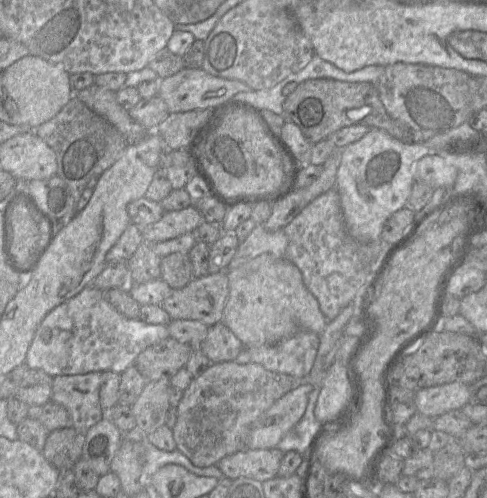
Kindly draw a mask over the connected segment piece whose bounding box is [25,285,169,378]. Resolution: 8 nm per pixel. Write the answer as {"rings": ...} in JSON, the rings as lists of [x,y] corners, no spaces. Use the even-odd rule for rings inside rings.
{"rings":[[[86,286],[77,295],[52,309],[38,326],[27,351],[25,366],[42,370],[51,377],[82,375],[91,372],[121,374],[134,365],[137,356],[146,348],[169,337],[167,325],[146,324],[138,319],[128,319],[113,309],[104,298],[104,291]]]}

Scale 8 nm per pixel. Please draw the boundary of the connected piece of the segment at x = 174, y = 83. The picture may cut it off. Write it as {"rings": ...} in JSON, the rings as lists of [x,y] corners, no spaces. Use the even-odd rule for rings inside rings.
{"rings":[[[180,69],[175,74],[155,81],[155,95],[166,104],[169,113],[181,113],[192,110],[213,110],[215,107],[226,103],[234,95],[241,92],[248,92],[252,89],[238,81],[227,80],[220,77],[211,76],[201,69],[182,70]]]}

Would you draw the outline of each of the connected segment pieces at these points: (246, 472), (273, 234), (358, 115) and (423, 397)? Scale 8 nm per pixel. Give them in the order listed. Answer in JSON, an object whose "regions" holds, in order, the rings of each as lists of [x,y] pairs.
{"regions":[[[[277,448],[243,449],[222,458],[216,466],[229,480],[245,477],[264,482],[278,476],[283,455]]],[[[257,224],[248,237],[239,243],[228,269],[236,268],[263,253],[285,258],[287,246],[288,238],[283,229],[268,231],[263,224]]],[[[314,78],[297,85],[283,102],[285,122],[293,122],[312,144],[325,140],[330,134],[351,125],[378,128],[390,136],[411,144],[414,134],[410,127],[392,118],[379,98],[378,90],[369,82],[344,82],[331,78]]],[[[452,382],[418,390],[414,393],[417,412],[436,418],[452,410],[461,410],[469,403],[469,385]]]]}

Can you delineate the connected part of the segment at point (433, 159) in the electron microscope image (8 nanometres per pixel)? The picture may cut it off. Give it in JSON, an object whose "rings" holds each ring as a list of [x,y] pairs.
{"rings":[[[429,154],[414,165],[414,182],[424,182],[435,188],[451,188],[458,176],[458,170],[441,156]]]}

